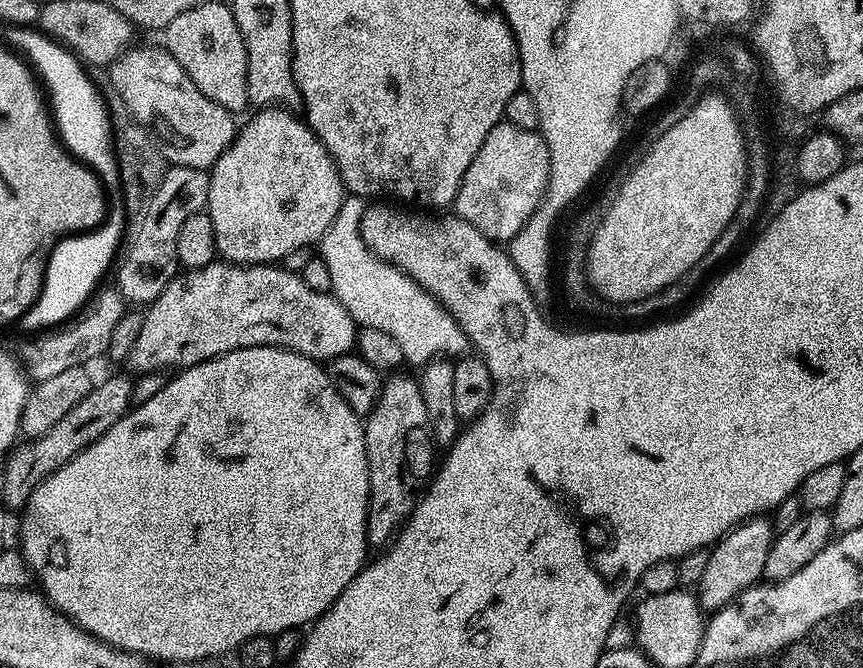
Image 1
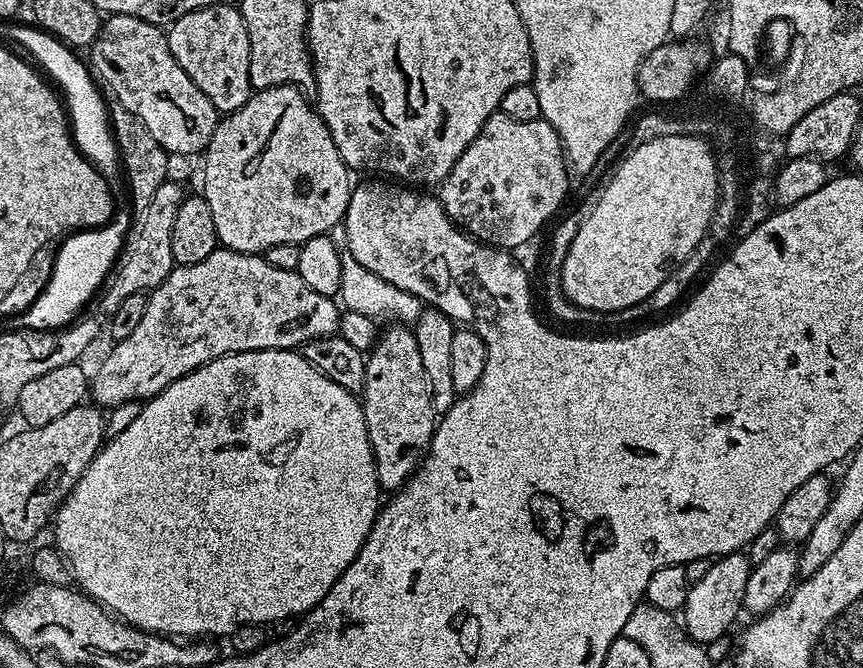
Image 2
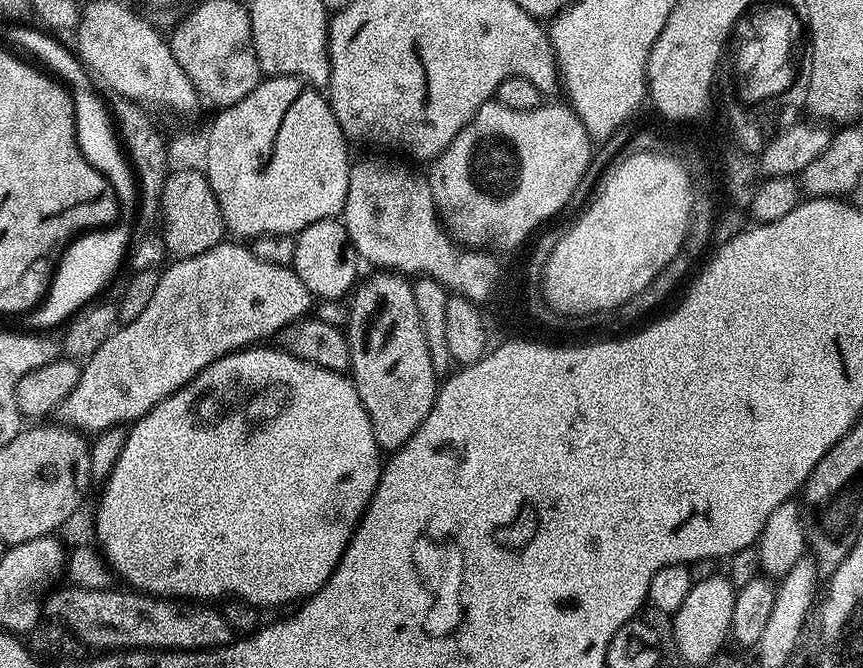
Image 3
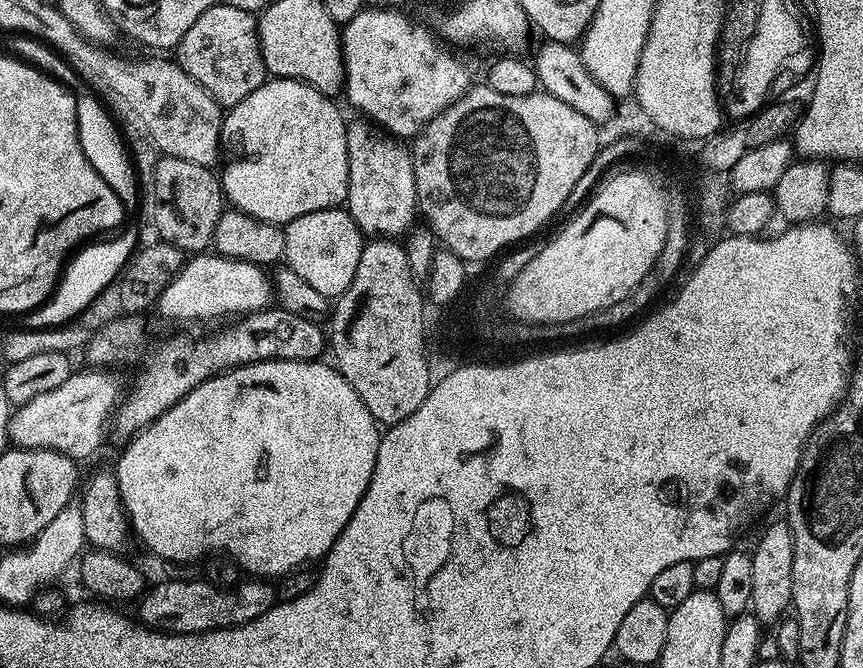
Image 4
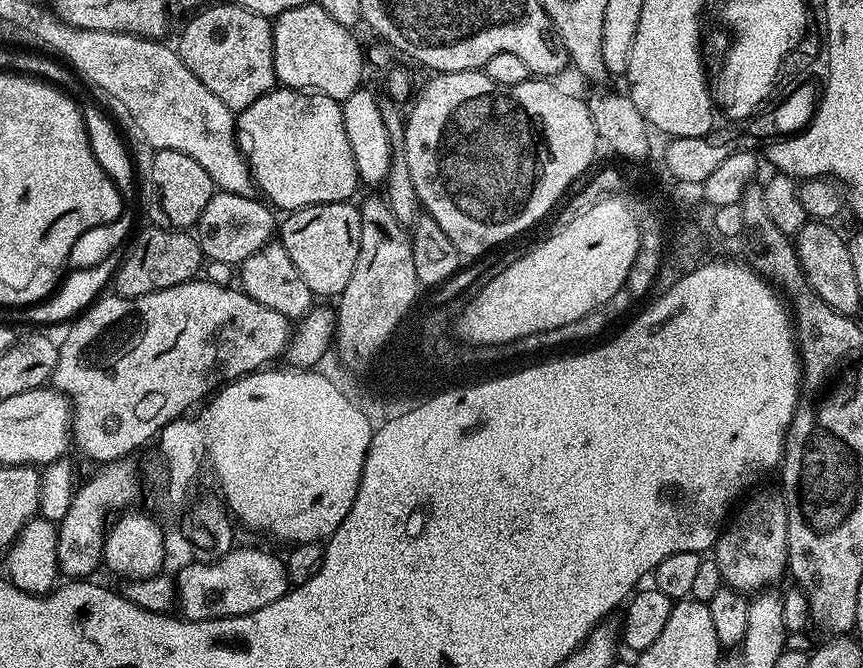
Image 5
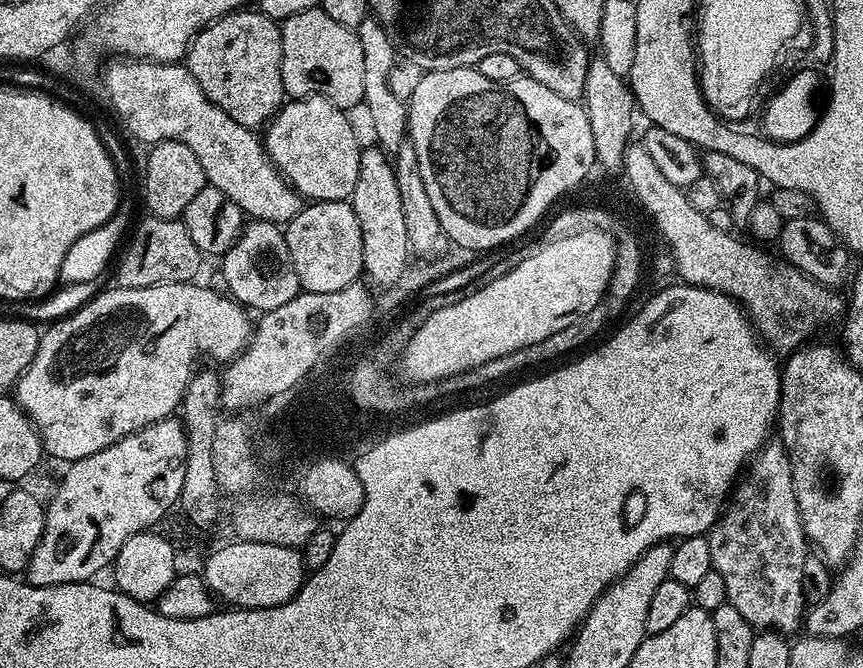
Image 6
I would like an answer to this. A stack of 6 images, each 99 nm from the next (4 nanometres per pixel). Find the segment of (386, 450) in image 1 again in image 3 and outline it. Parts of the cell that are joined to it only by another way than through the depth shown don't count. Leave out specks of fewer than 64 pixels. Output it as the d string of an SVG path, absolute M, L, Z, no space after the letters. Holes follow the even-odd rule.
M380 270L375 274L351 293L348 304L350 379L370 418L376 445L381 450L395 450L430 414L438 391L438 373L430 362L411 283L399 272Z

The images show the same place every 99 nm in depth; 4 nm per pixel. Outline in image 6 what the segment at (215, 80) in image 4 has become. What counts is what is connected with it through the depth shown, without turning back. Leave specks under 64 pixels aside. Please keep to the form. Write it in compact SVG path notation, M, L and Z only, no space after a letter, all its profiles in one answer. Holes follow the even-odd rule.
M259 10L248 11L229 12L227 16L221 16L220 19L207 24L188 45L186 67L198 82L198 86L202 86L202 94L206 94L206 98L210 98L210 102L214 102L218 110L230 114L230 118L234 118L234 122L242 126L260 130L286 103L282 82L282 34L281 25L277 21Z

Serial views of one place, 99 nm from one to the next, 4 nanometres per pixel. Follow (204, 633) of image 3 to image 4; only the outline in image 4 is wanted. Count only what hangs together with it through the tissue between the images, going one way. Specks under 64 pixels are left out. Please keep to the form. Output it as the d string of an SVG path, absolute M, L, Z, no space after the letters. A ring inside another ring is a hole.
M248 578L237 583L231 590L217 588L207 579L168 580L156 589L145 591L138 601L140 607L139 623L155 628L157 632L174 632L182 636L192 636L196 632L209 632L215 628L233 628L250 622L272 605L277 603L278 595L264 578Z

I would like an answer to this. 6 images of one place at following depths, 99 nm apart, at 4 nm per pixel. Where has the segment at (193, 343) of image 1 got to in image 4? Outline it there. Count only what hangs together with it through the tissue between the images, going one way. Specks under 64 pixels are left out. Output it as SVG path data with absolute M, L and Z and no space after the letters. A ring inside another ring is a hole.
M196 254L191 257L181 268L170 286L162 290L158 301L158 309L168 320L173 320L176 324L212 324L215 320L227 321L229 318L239 318L249 316L251 312L261 312L269 307L274 300L274 280L268 276L263 267L259 264L242 262L241 260L231 260L228 256L219 254ZM112 370L73 371L62 386L46 390L38 398L19 405L8 424L8 438L18 448L45 448L61 452L77 462L83 462L100 448L104 440L104 427L110 421L122 399L120 380Z

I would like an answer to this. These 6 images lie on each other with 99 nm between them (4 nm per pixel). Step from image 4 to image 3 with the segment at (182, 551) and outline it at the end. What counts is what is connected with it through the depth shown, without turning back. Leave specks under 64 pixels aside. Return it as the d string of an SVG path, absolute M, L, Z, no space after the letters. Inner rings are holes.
M249 346L239 352L230 352L222 358L218 358L213 364L201 370L190 383L179 388L174 394L167 396L162 402L158 402L141 420L135 421L128 428L126 442L110 470L110 474L103 481L104 489L100 492L100 505L96 508L96 536L100 539L101 545L99 544L99 547L102 549L104 559L108 562L108 567L112 569L119 579L121 576L128 583L125 585L131 586L135 591L143 592L150 596L175 598L185 602L216 602L212 600L220 600L223 596L228 596L227 598L243 601L248 606L253 604L256 608L276 608L279 604L293 603L292 605L295 605L297 602L303 602L308 597L313 596L328 581L330 574L334 574L334 570L350 542L350 538L356 533L356 527L360 525L360 519L364 517L364 511L368 509L368 504L371 502L374 490L378 486L382 471L382 450L376 445L374 430L370 426L370 418L358 398L358 390L353 386L351 379L347 375L320 368L317 364L302 362L279 347L276 347L277 349L264 347L268 346Z

